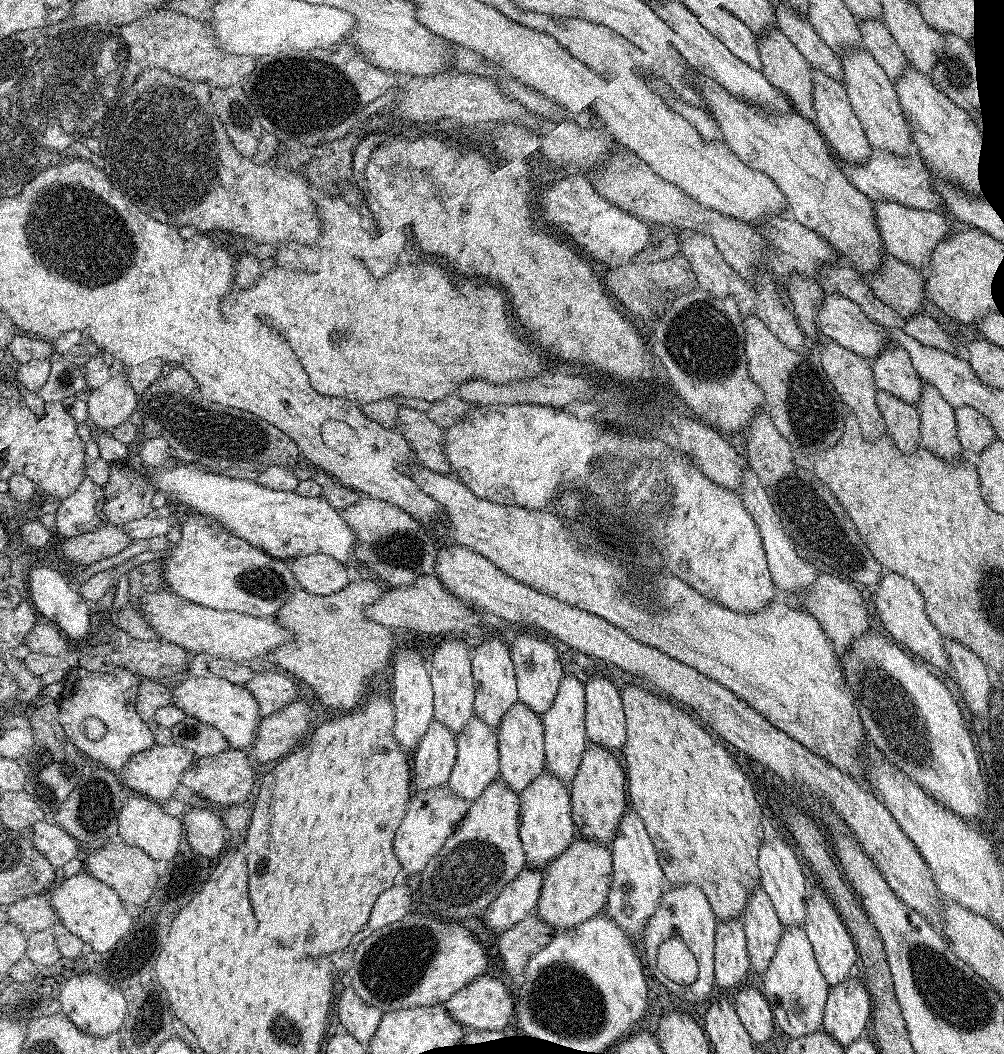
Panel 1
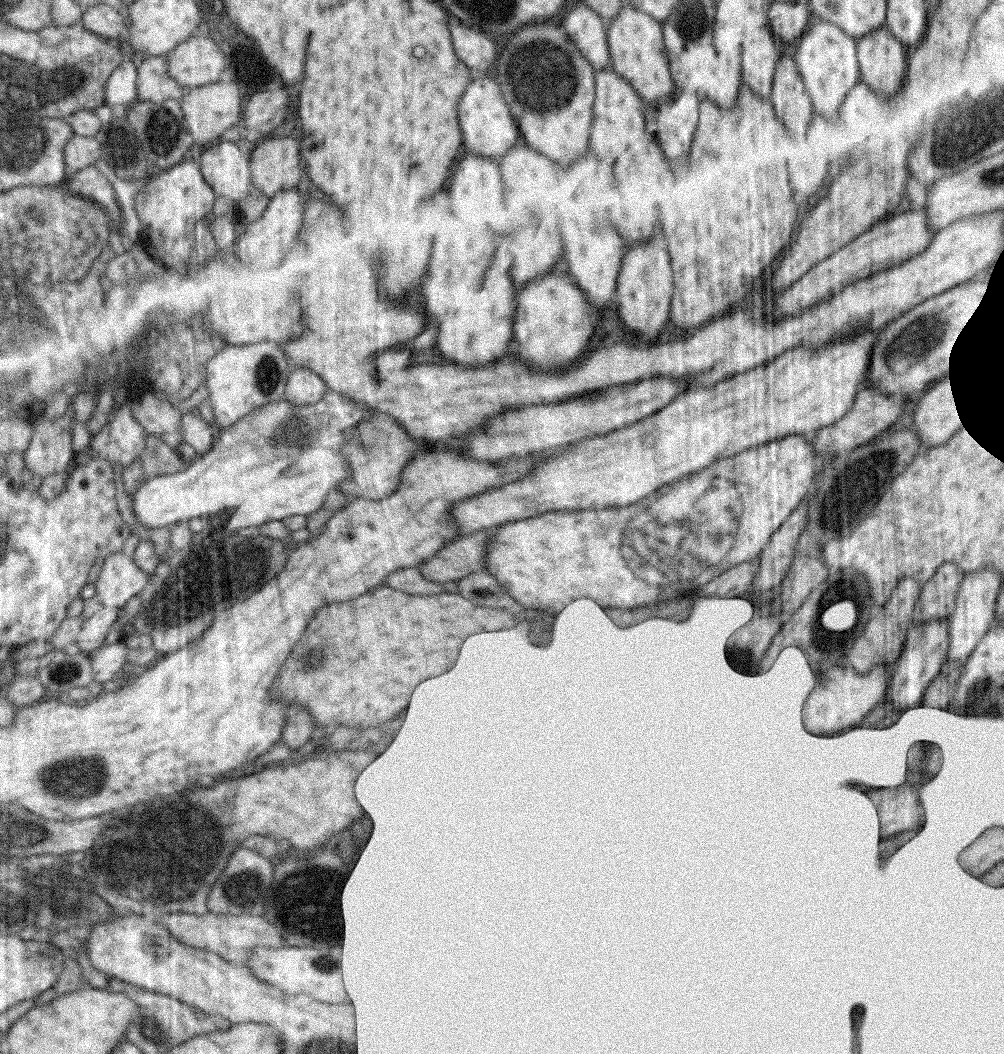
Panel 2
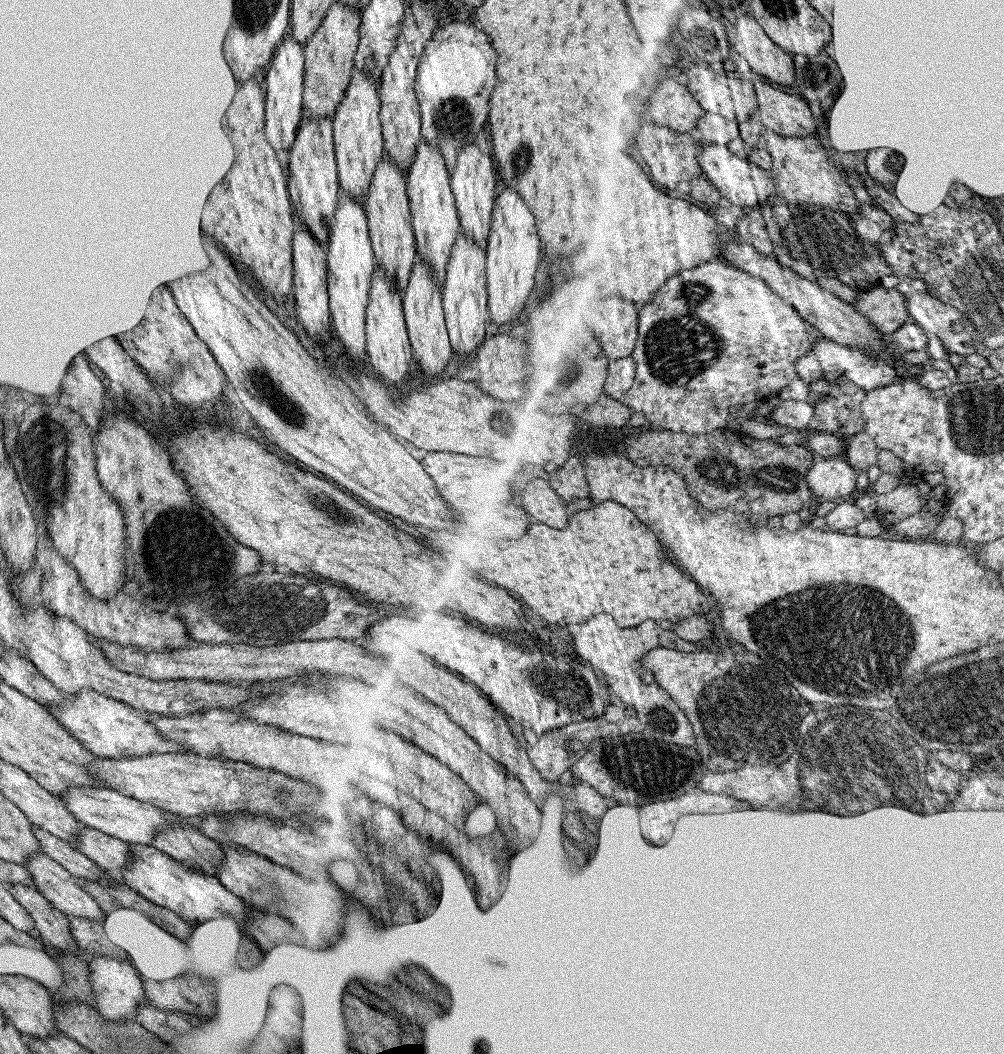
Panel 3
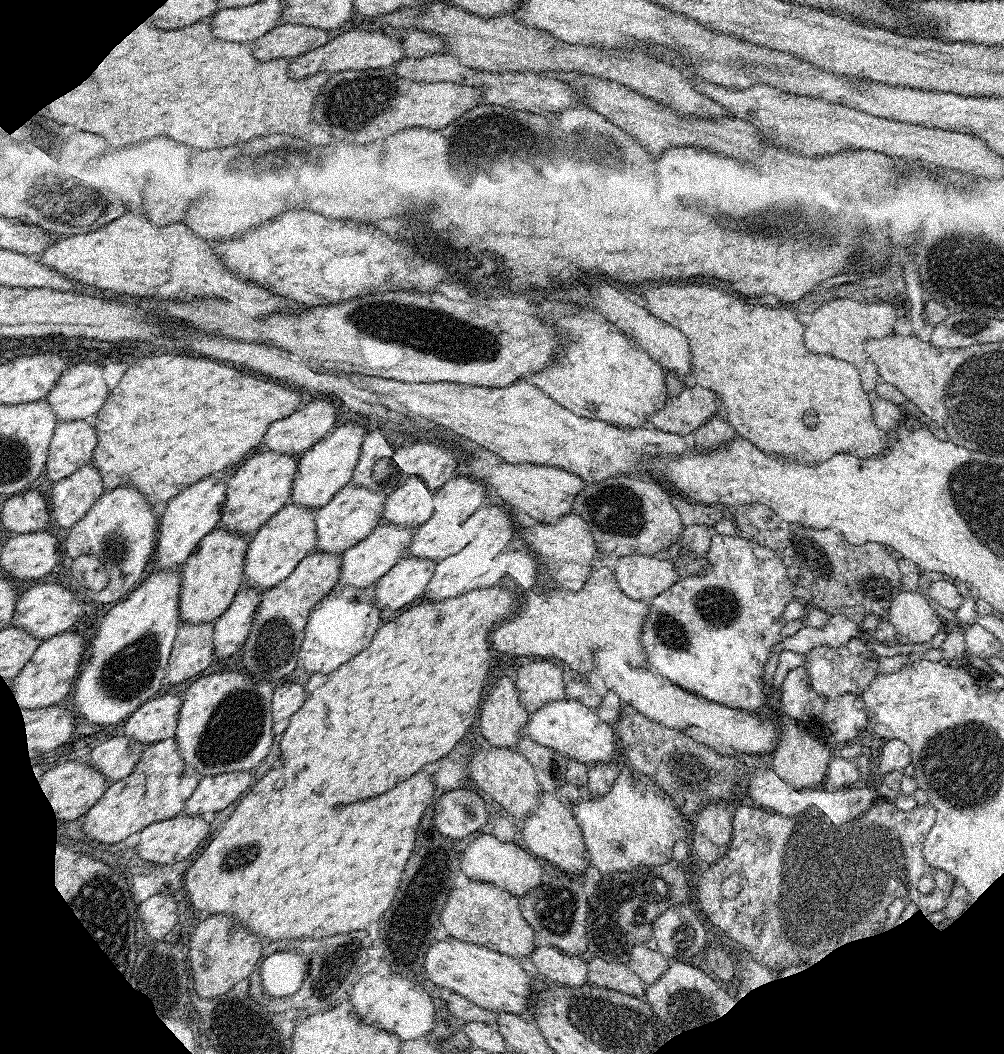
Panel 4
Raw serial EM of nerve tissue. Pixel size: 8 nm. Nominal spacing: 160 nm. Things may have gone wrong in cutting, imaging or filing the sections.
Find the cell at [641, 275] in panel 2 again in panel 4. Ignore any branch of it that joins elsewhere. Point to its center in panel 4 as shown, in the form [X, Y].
[289, 436]

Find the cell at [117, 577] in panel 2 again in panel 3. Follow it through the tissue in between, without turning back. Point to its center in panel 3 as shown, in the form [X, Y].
[832, 481]

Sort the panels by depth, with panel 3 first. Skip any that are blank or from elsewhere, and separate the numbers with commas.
3, 4, 1, 2

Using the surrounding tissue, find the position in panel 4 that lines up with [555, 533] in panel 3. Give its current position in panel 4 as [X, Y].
[737, 396]

